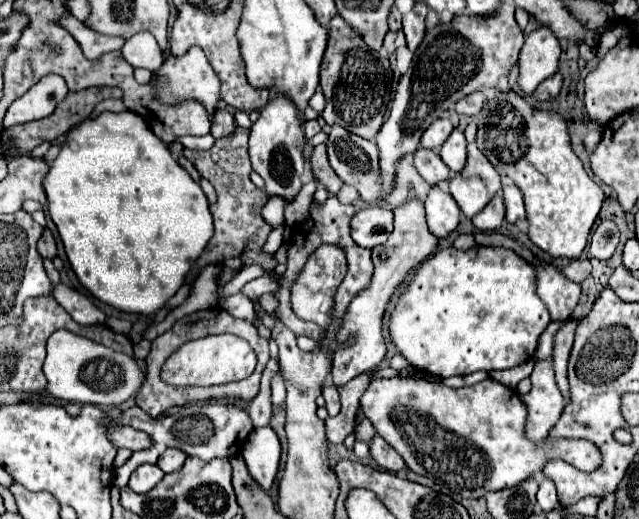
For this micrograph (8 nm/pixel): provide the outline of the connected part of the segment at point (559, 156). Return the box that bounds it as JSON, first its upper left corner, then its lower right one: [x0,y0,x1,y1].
[478,91,604,259]

